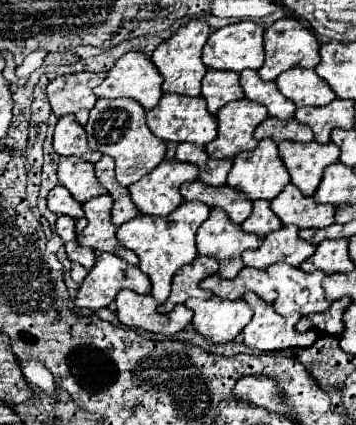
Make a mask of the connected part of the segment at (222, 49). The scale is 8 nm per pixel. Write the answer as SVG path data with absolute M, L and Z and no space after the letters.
M239 21L213 31L201 59L207 69L257 71L263 65L263 27L255 21Z

